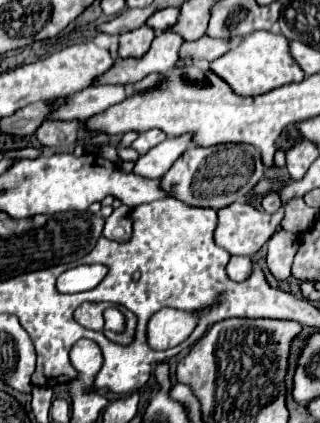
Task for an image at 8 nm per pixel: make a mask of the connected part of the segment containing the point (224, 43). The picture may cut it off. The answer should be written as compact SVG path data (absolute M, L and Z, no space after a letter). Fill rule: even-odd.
M202 36L194 42L184 42L182 48L180 48L180 56L186 58L194 58L194 60L214 60L222 54L226 54L230 50L232 42L230 40L214 40L214 38L208 38L208 36Z

